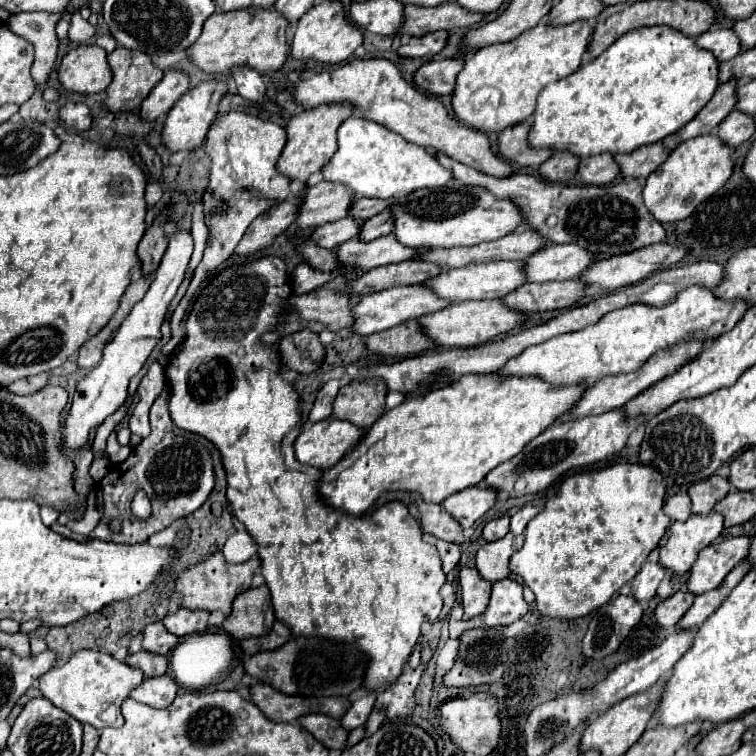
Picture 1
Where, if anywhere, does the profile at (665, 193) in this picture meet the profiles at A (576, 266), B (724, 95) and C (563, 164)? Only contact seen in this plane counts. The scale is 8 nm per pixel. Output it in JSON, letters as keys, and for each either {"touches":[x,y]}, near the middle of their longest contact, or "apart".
{"A":"apart","B":{"touches":[698,136]},"C":"apart"}

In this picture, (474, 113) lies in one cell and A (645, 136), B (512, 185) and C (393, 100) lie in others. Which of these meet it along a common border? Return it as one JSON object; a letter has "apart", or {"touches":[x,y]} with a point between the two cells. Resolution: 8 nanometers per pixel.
{"A":{"touches":[551,82]},"B":"apart","C":{"touches":[466,124]}}

